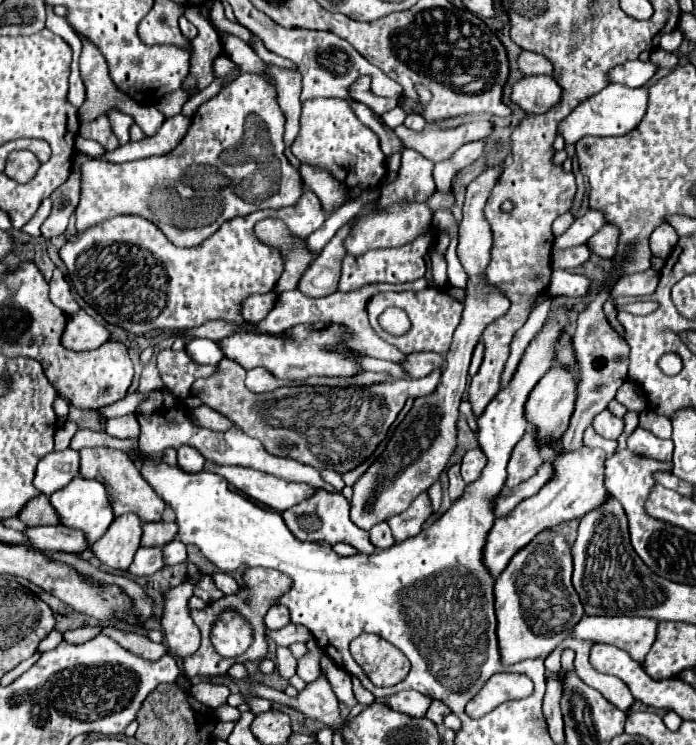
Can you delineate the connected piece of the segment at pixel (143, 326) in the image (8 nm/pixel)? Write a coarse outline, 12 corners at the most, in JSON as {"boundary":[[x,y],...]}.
{"boundary":[[318,197],[230,219],[176,247],[116,215],[60,249],[78,295],[132,335],[240,323],[282,255],[254,225],[298,237]]}

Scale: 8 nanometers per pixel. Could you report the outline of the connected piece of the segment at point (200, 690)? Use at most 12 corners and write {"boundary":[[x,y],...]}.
{"boundary":[[192,685],[192,695],[212,709],[226,705],[228,687]]}

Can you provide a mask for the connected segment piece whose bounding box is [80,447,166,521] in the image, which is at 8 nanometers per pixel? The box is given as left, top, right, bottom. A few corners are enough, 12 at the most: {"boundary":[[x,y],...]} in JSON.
{"boundary":[[118,449],[80,451],[80,475],[106,485],[114,515],[160,521],[166,503]]}

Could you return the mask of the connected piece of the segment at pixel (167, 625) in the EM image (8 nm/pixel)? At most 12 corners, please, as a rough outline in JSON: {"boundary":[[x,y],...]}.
{"boundary":[[188,565],[188,581],[166,591],[162,629],[168,647],[184,659],[200,647],[188,599],[200,579]]}

